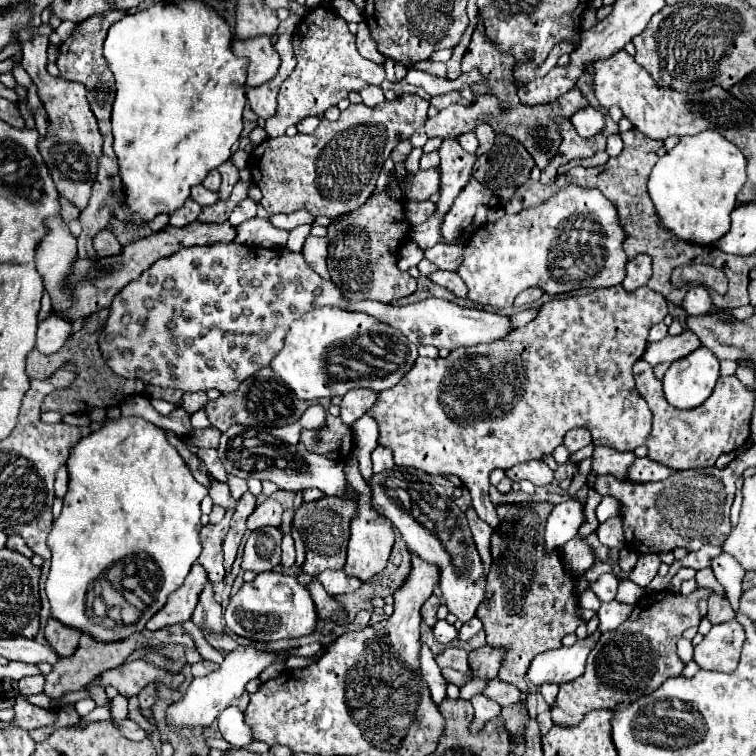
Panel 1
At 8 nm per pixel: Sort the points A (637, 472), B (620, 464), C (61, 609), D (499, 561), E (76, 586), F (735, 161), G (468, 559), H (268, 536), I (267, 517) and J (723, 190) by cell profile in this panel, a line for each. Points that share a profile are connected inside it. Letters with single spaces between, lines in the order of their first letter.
A
B
C E
D
F J
G
H
I

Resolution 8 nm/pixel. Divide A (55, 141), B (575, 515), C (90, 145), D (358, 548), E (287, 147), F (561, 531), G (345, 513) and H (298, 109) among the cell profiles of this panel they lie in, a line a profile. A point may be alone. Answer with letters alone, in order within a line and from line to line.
A C
B F
D
E
G
H

